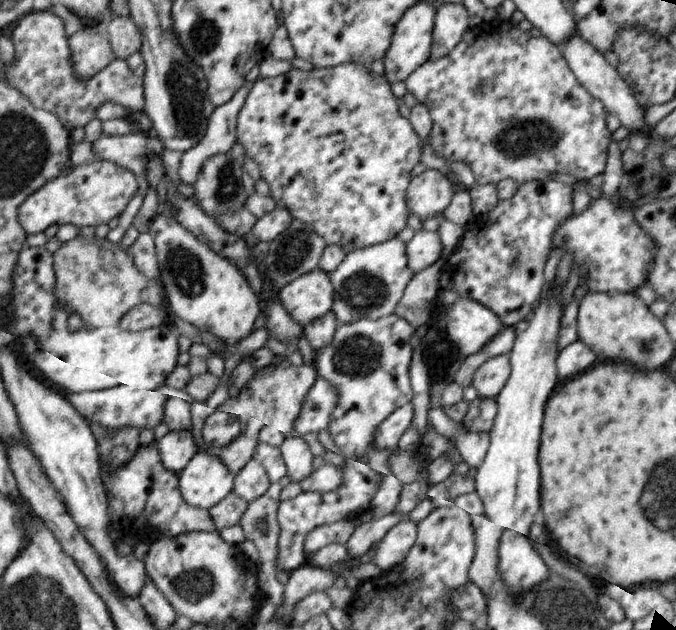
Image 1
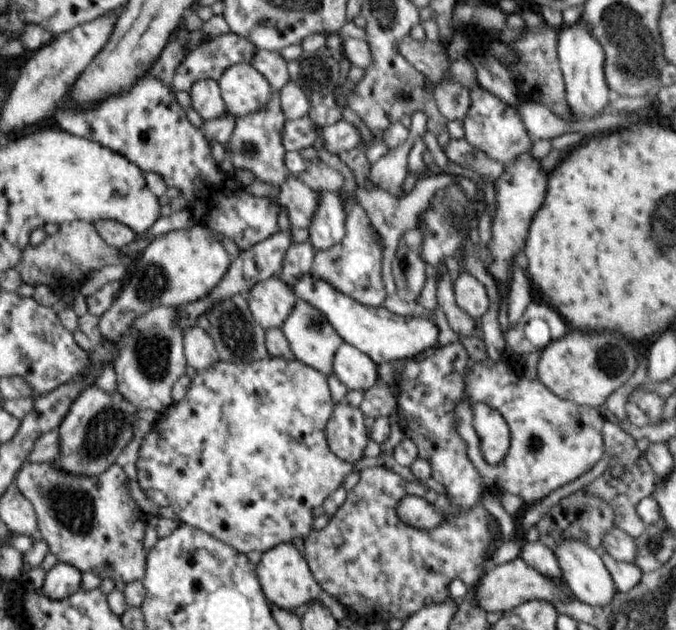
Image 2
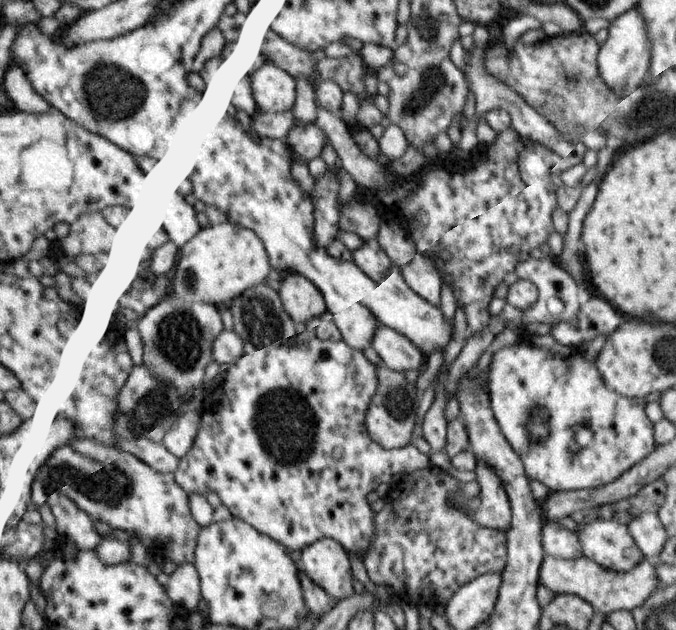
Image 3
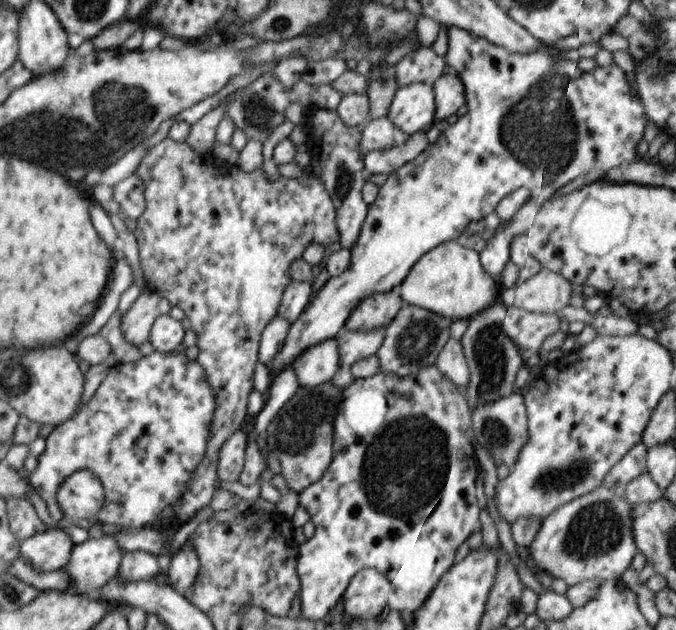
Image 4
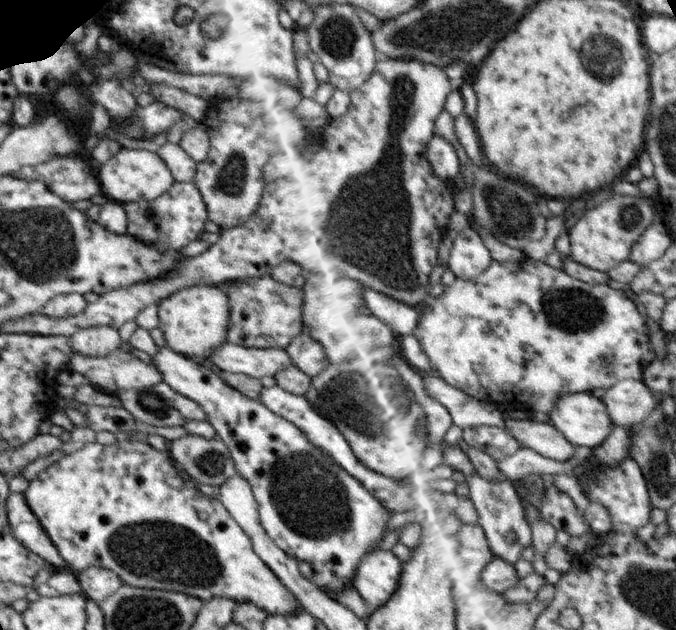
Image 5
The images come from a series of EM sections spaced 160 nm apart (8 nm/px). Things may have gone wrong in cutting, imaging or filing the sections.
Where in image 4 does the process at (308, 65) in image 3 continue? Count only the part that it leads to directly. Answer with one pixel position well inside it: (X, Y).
(420, 65)

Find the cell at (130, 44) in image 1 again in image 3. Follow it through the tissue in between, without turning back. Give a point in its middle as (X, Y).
(73, 523)

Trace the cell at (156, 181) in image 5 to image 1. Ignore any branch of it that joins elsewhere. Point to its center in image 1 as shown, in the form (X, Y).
(207, 481)

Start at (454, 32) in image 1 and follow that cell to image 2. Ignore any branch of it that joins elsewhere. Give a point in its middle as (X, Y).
(319, 623)

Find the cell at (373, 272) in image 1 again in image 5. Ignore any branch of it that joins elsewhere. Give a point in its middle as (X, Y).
(257, 363)

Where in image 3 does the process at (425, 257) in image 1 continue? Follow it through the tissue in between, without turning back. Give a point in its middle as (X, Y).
(397, 352)

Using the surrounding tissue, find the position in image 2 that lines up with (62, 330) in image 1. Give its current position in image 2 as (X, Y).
(49, 198)

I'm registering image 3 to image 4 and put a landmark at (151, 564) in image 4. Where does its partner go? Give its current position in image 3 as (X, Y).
(526, 528)

